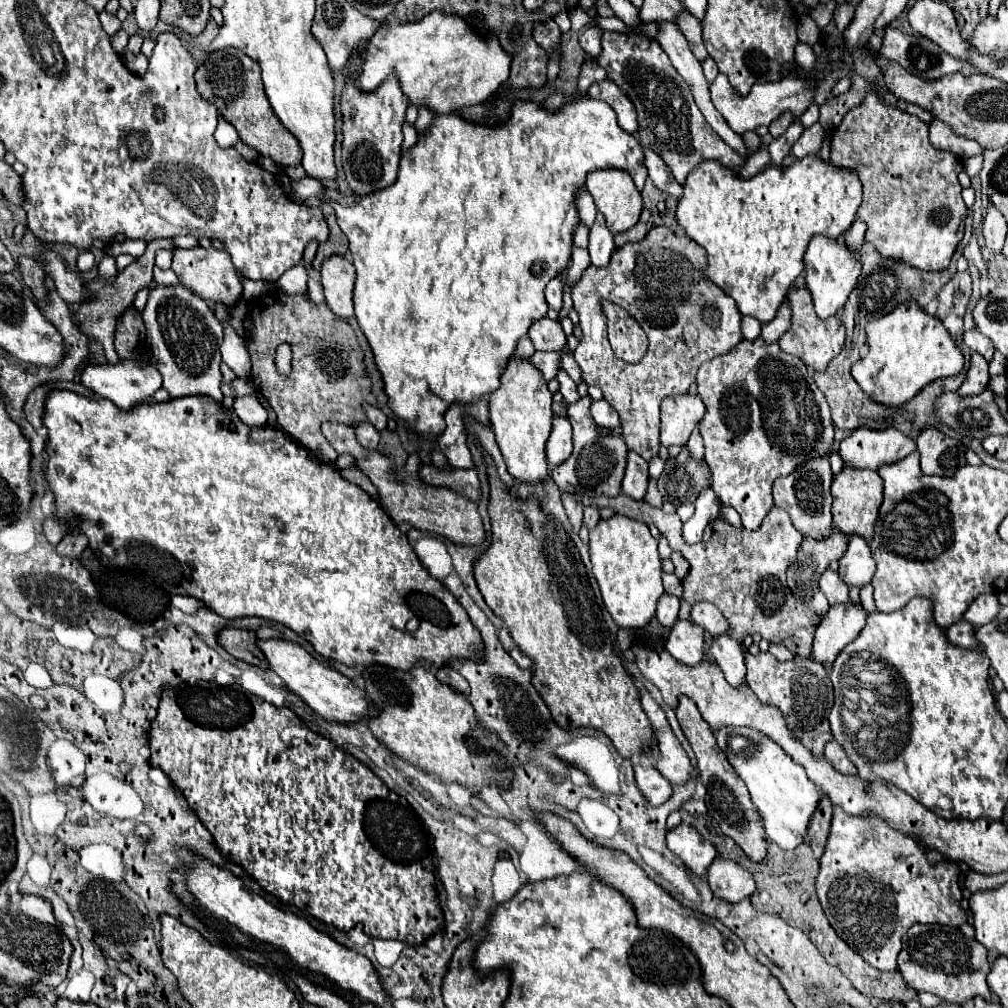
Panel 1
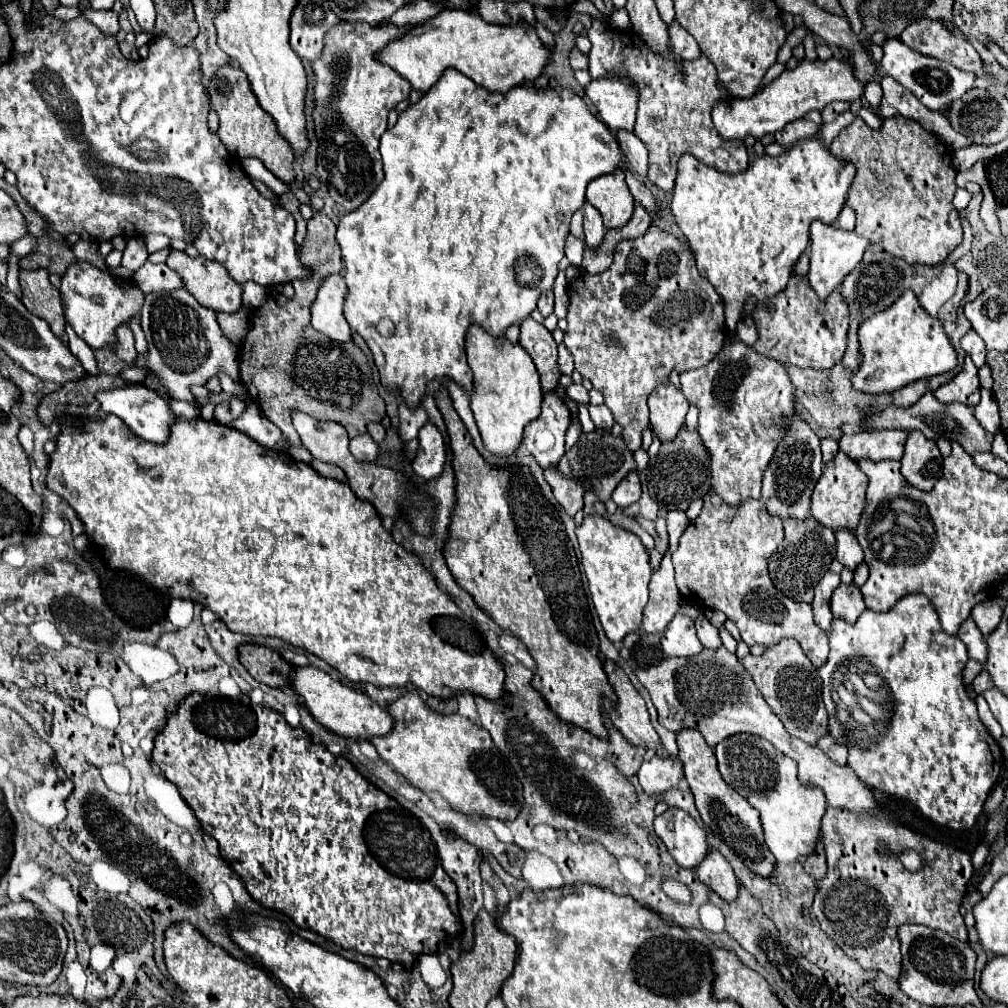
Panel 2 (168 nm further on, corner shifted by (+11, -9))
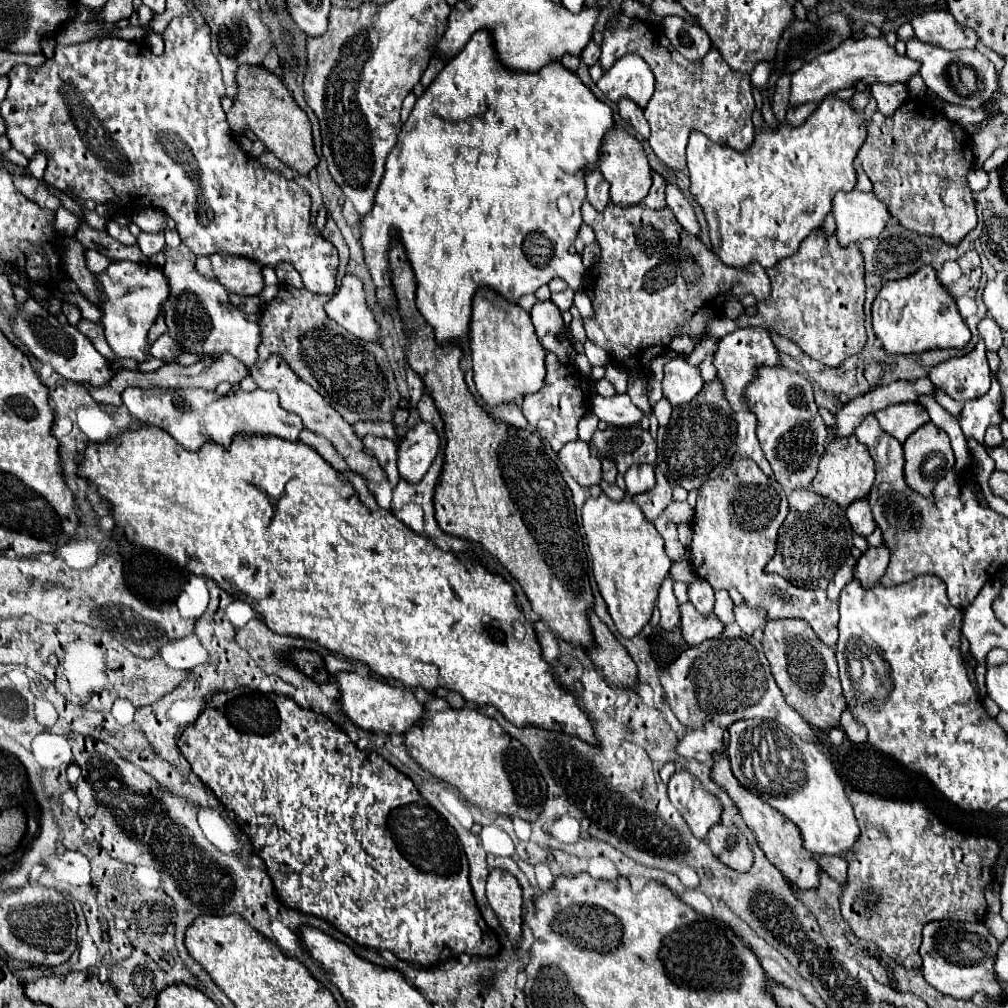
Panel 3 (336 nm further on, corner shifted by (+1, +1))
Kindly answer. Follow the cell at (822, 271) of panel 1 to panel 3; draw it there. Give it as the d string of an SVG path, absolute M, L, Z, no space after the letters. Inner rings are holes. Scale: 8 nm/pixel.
M857 188L849 192L839 190L835 194L833 214L837 220L837 238L841 240L841 246L881 234L891 218L885 204L873 192L861 192Z

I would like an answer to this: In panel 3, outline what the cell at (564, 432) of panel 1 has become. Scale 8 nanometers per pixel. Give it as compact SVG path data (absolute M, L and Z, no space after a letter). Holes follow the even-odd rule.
M547 352L545 366L547 366L547 374L545 374L545 384L543 384L541 392L527 394L523 398L521 410L523 410L523 416L527 418L527 422L543 438L549 440L549 444L555 452L559 452L567 442L577 440L577 422L587 414L587 406L585 406L585 394L579 390L575 378L573 378L573 368L569 364L563 364L553 352Z

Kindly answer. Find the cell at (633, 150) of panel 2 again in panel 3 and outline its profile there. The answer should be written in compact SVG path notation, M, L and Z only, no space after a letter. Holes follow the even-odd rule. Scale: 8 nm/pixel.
M627 98L619 100L617 104L619 104L621 118L625 122L629 122L637 130L637 134L641 134L643 138L649 138L649 124L647 124L647 120L643 116L643 110L633 100L627 100Z

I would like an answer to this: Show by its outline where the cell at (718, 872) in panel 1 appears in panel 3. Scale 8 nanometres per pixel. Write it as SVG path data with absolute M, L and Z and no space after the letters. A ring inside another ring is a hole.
M721 822L715 824L709 834L707 842L713 850L713 854L729 864L729 868L737 872L747 872L753 864L753 852L745 838L745 834L737 826L723 826Z

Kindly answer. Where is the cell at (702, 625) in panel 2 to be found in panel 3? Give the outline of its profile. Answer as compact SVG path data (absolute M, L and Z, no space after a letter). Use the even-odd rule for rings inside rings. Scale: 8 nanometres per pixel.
M695 578L691 584L687 584L687 596L699 612L707 614L713 610L713 588L707 580Z

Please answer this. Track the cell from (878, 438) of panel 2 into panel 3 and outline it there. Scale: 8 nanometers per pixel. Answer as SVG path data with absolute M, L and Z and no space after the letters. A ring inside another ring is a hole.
M903 402L879 410L877 420L881 428L885 428L885 432L895 436L899 442L905 442L909 434L913 434L919 426L929 422L929 414L919 402Z

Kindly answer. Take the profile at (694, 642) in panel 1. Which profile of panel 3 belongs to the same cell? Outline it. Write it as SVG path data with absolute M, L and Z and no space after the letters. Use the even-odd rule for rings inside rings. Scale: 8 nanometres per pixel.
M691 602L681 604L681 632L687 644L695 646L707 638L717 638L723 632L725 624L717 618L717 614L701 614L695 610Z

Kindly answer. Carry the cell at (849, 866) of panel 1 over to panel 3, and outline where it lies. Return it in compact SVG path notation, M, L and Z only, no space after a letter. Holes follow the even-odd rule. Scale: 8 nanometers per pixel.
M853 792L849 800L855 808L861 838L845 856L849 862L849 882L843 886L841 912L861 940L875 942L885 954L909 970L921 968L921 930L927 922L943 918L973 922L985 918L985 888L991 882L989 868L997 860L999 842L989 836L961 834L945 826L919 798L913 802L901 802L885 800L867 792Z

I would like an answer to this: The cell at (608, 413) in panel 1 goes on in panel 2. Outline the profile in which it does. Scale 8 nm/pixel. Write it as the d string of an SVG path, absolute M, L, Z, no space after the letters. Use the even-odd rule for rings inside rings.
M589 406L589 412L591 412L591 420L595 424L595 428L601 428L601 430L611 430L615 420L613 420L613 414L607 410L607 406Z

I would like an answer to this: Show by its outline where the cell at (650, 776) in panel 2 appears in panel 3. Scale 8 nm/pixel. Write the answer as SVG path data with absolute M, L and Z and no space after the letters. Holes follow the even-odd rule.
M705 722L701 730L689 730L685 738L679 740L677 754L711 764L713 754L723 754L727 746L729 746L727 728L721 728L715 722Z

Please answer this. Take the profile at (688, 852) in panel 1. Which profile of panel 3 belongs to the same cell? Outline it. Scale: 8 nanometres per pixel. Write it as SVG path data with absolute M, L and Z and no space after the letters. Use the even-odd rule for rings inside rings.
M677 770L667 786L673 806L687 820L691 832L697 838L705 838L709 828L721 818L723 808L719 798L709 794L689 770Z

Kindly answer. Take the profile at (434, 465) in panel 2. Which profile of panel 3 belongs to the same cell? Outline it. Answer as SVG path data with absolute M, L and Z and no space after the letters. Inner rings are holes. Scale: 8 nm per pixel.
M419 422L411 430L405 432L397 450L397 468L399 476L409 484L417 484L433 458L439 452L439 436L435 428L427 422Z

